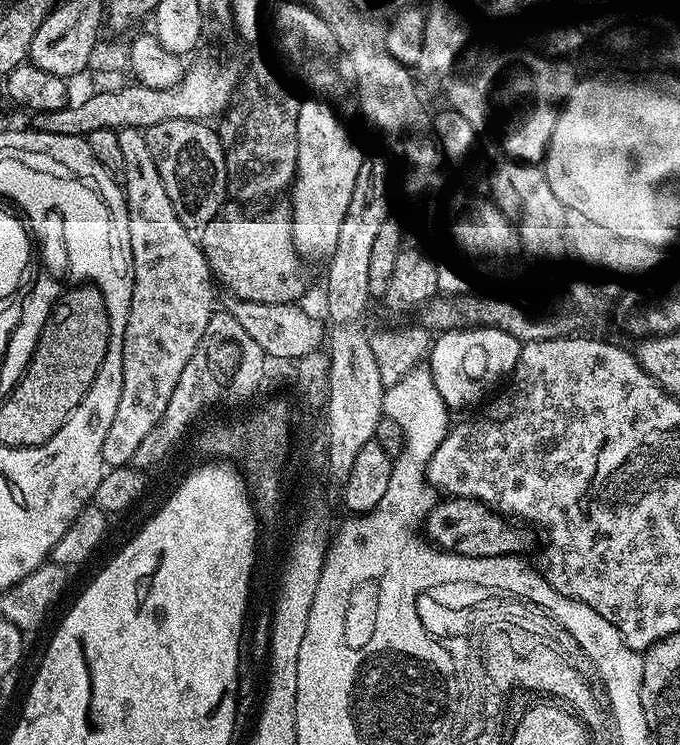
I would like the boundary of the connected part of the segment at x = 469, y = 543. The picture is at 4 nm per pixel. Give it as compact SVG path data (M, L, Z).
M444 498L433 503L426 517L427 539L437 549L446 552L466 555L470 558L483 556L511 556L524 554L528 548L529 529L520 526L514 528L505 517L493 512L487 505L477 500L463 498Z

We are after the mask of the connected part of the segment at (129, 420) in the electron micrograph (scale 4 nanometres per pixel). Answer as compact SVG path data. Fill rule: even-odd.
M138 128L122 129L116 132L116 137L122 153L122 166L118 170L118 176L122 181L130 222L134 294L122 346L122 398L118 398L118 411L114 413L114 422L106 434L106 442L102 442L102 458L109 469L131 465L134 450L138 450L142 438L146 438L146 434L150 434L150 430L158 426L158 418L166 414L170 394L174 394L178 378L182 378L182 370L186 370L186 362L190 362L209 318L214 314L214 277L208 269L208 263L204 261L204 253L201 252L193 233L178 220L178 214L174 214L174 206L170 206L170 198L166 198L166 188L158 178L158 168L154 166L150 146L146 146L144 132Z

